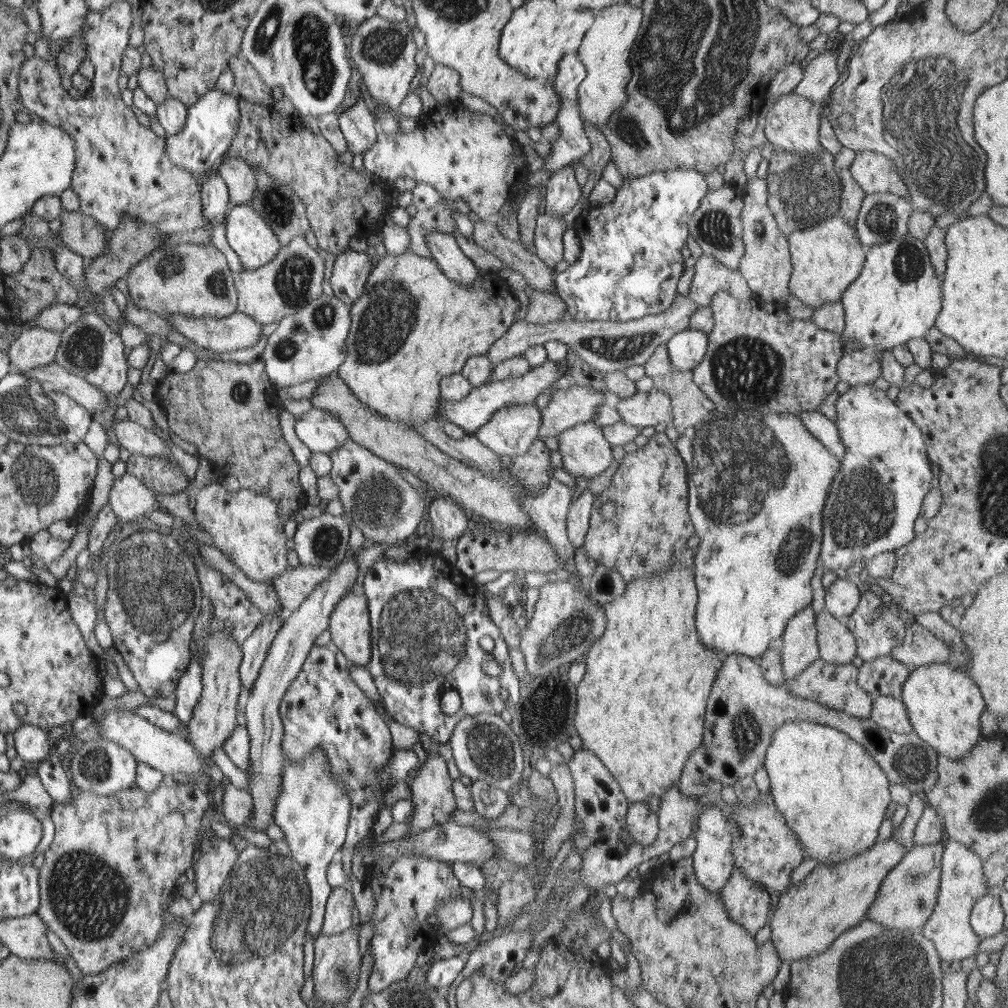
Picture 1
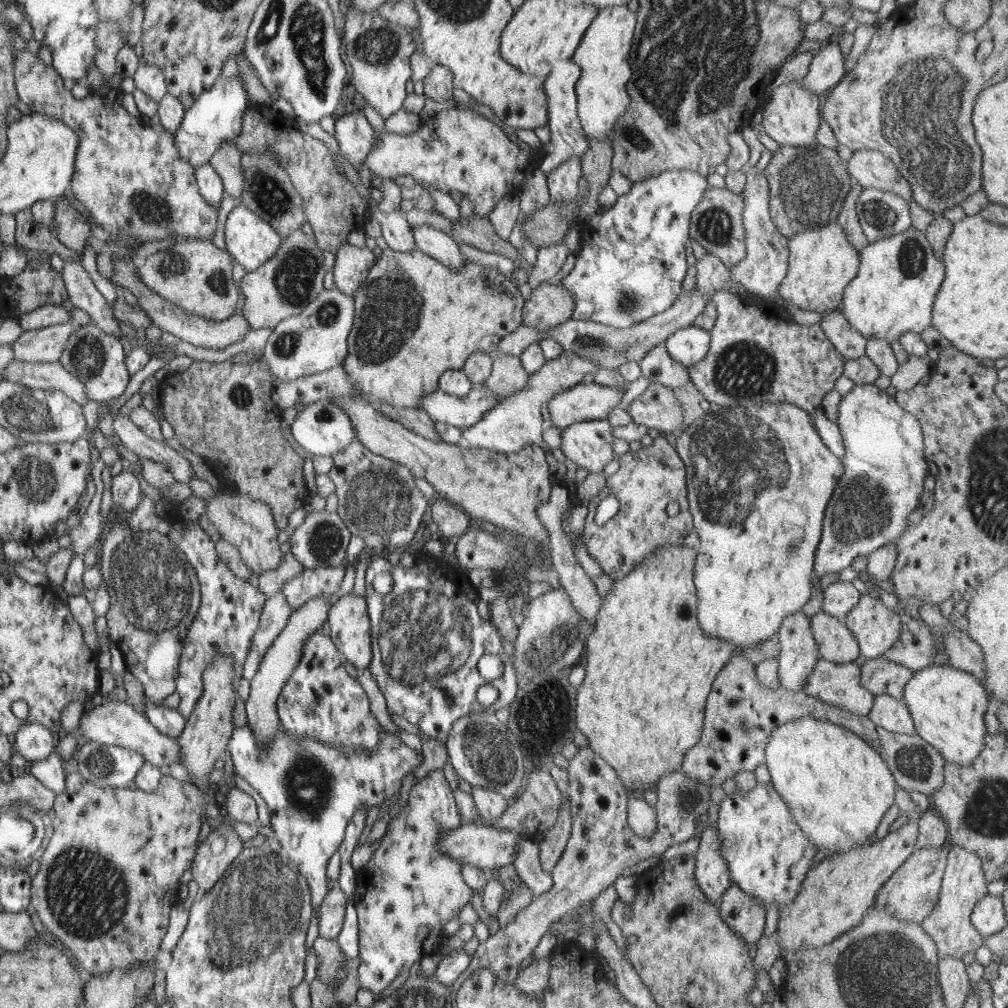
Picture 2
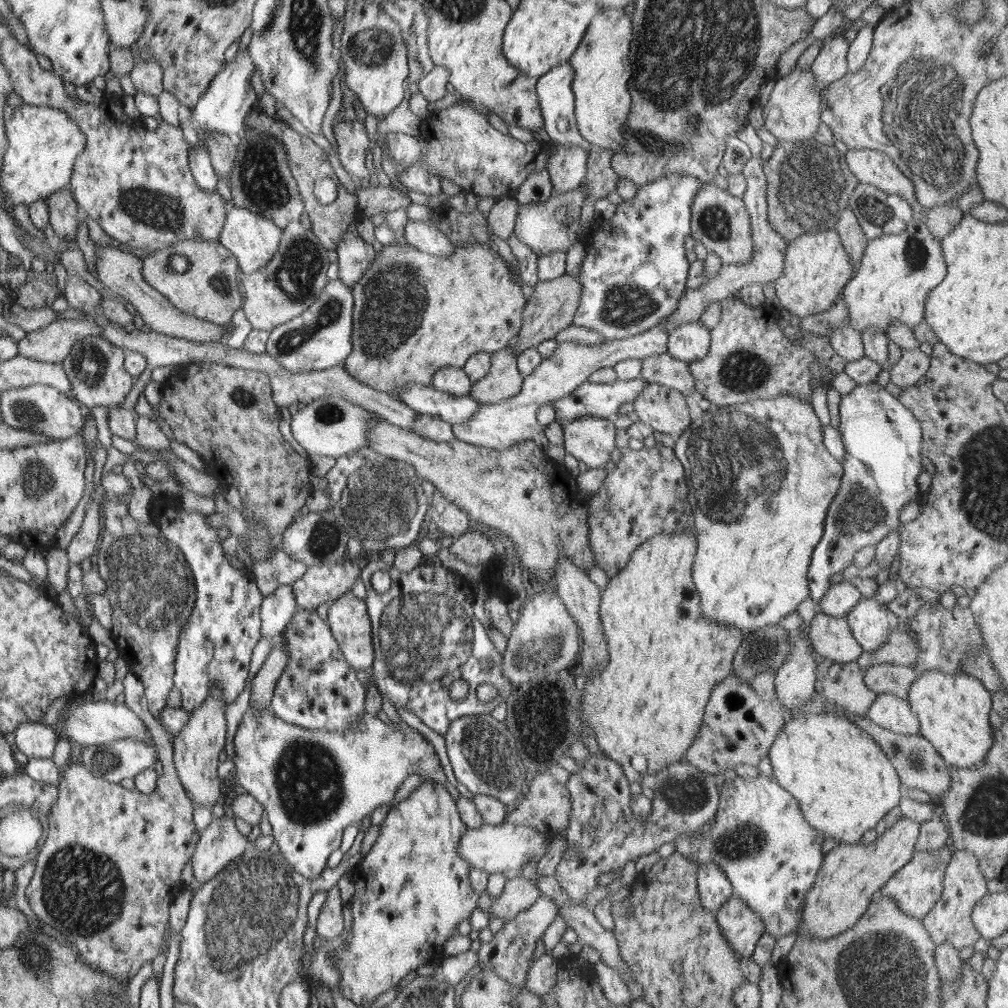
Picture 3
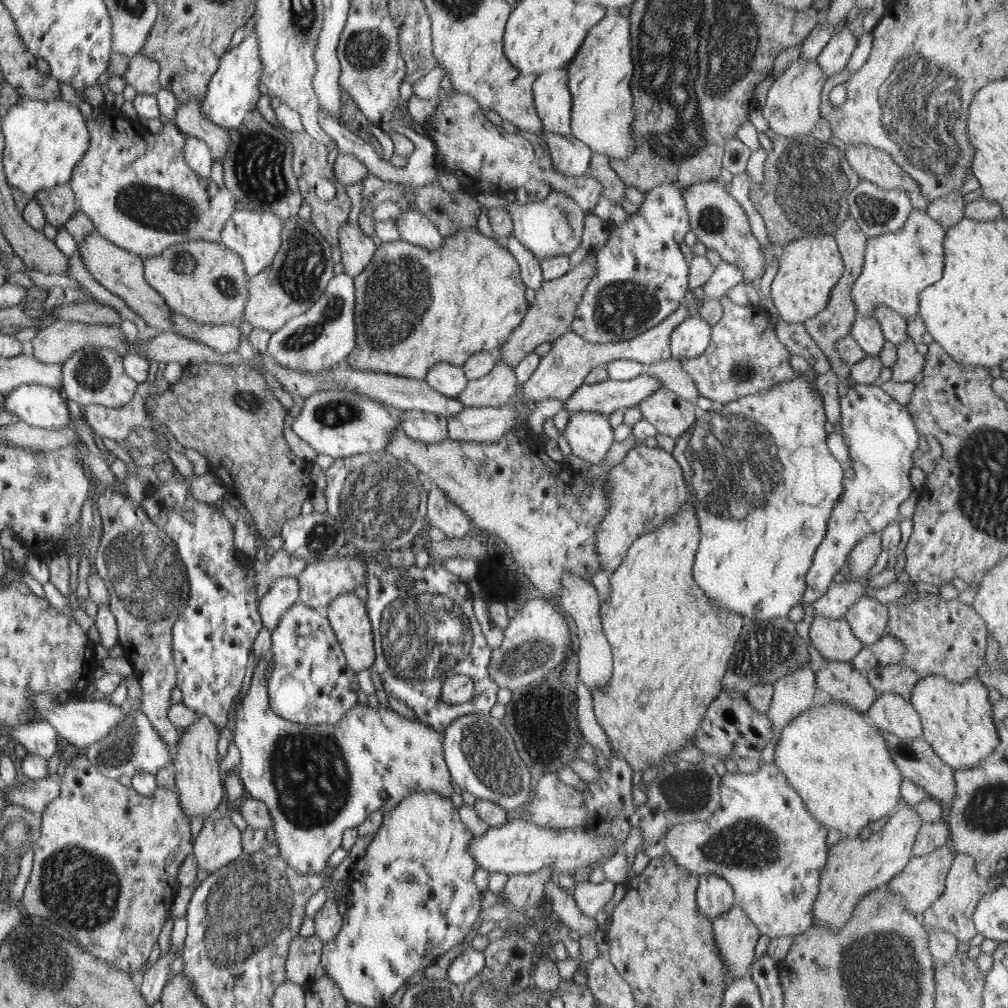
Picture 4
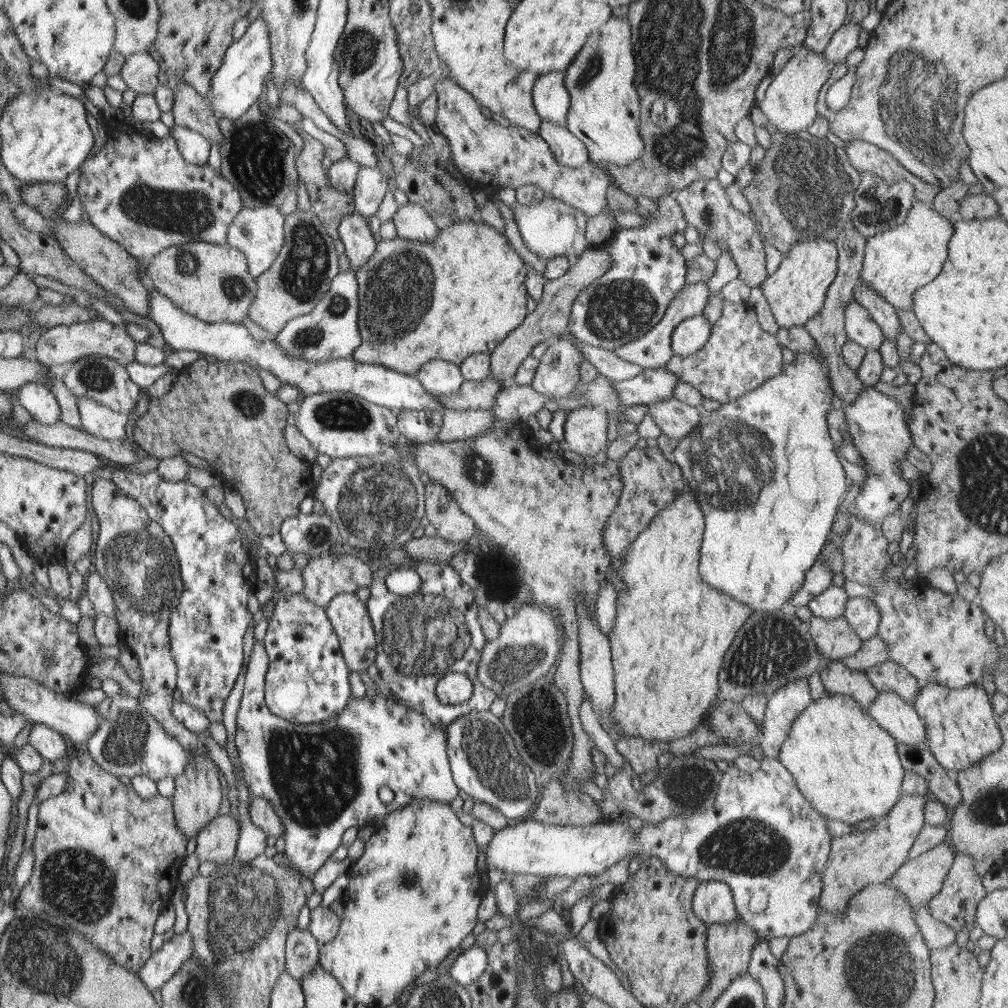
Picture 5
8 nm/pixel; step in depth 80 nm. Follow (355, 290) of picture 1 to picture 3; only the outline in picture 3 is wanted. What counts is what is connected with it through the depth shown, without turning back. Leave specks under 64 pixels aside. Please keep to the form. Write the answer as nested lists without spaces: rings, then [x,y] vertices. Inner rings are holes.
[[[345,232],[336,247],[337,278],[341,284],[352,287],[369,268],[377,246],[369,245],[351,233]]]

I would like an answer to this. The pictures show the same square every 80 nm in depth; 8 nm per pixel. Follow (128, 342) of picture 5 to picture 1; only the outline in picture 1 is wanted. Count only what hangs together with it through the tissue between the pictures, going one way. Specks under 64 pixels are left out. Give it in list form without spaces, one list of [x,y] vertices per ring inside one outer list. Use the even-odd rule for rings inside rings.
[[[33,326],[21,331],[6,349],[12,370],[24,372],[53,362],[59,343],[59,330]]]

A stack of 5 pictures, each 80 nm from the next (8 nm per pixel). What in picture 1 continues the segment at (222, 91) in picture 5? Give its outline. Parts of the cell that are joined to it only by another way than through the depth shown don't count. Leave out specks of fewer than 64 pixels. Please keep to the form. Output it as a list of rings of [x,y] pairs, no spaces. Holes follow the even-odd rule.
[[[216,86],[205,93],[187,109],[187,118],[183,128],[175,135],[166,135],[166,153],[175,166],[185,168],[187,172],[200,175],[211,167],[220,164],[226,150],[238,130],[238,100],[241,96],[233,92],[224,94]]]

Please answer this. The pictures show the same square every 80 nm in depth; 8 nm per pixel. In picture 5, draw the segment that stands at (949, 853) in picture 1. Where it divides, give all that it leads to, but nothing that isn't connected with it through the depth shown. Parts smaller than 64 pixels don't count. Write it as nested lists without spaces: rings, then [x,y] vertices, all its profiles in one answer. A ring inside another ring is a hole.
[[[955,854],[949,867],[948,873],[945,875],[942,887],[939,892],[929,900],[927,909],[929,915],[935,920],[939,920],[947,927],[951,928],[954,933],[965,928],[966,931],[973,930],[974,914],[976,905],[986,896],[985,890],[981,885],[981,878],[974,871],[972,859],[968,855]]]

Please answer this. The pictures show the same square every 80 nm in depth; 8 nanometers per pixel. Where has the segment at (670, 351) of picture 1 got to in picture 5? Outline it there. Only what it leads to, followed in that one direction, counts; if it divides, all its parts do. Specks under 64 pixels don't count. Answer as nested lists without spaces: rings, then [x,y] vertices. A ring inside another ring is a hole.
[[[702,315],[681,320],[670,333],[670,349],[673,355],[689,356],[703,348],[710,335],[712,324]]]

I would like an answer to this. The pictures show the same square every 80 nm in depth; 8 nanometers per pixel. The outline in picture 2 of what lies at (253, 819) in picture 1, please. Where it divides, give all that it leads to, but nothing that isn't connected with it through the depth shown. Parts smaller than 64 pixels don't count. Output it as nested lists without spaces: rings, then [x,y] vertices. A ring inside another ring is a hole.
[[[319,595],[311,599],[303,606],[290,612],[289,618],[280,633],[273,639],[273,642],[266,648],[265,654],[259,661],[258,669],[250,680],[248,699],[245,705],[246,724],[249,725],[258,744],[270,742],[272,736],[278,731],[280,720],[277,713],[277,699],[290,678],[294,668],[298,666],[302,658],[302,648],[312,632],[320,630],[323,622],[326,621],[326,612],[330,607],[328,598]]]

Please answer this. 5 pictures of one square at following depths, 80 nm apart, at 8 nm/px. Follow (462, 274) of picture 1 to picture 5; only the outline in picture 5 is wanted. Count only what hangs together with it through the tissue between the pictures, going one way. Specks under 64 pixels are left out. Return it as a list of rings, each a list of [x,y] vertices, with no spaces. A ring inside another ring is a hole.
[[[405,203],[405,205],[398,207],[392,220],[395,231],[397,231],[396,236],[399,238],[417,242],[431,242],[438,236],[438,229],[420,204]]]

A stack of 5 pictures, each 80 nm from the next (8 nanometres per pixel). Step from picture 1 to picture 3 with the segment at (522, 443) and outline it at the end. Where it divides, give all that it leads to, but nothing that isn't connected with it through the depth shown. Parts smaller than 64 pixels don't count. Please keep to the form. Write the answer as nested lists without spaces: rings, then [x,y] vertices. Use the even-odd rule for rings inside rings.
[[[664,324],[655,325],[626,339],[613,339],[593,346],[585,346],[577,342],[556,343],[551,356],[542,361],[528,374],[522,382],[519,392],[515,396],[502,400],[497,404],[478,405],[478,410],[467,422],[451,426],[454,439],[477,447],[503,451],[523,440],[531,440],[543,452],[549,446],[547,438],[543,435],[542,428],[535,426],[535,417],[540,406],[545,402],[559,400],[569,394],[576,386],[587,380],[588,376],[596,369],[612,367],[621,359],[642,358],[666,352],[667,335]]]

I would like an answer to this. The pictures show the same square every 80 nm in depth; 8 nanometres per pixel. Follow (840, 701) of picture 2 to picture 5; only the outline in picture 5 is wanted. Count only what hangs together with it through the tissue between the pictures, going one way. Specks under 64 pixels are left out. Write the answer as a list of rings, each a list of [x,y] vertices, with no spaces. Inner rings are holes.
[[[831,660],[825,671],[821,670],[820,680],[828,694],[837,693],[847,696],[859,707],[867,709],[876,698],[877,691],[862,671],[853,671],[842,662]]]

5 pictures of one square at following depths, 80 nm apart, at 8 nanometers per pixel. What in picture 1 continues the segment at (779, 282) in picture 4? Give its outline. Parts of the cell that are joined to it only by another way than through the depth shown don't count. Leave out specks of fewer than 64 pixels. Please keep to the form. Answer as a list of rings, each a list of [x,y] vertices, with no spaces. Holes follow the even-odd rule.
[[[835,212],[817,226],[788,234],[786,240],[792,264],[788,289],[791,295],[810,308],[840,300],[841,293],[859,276],[864,263],[864,248],[853,227],[852,221]]]

